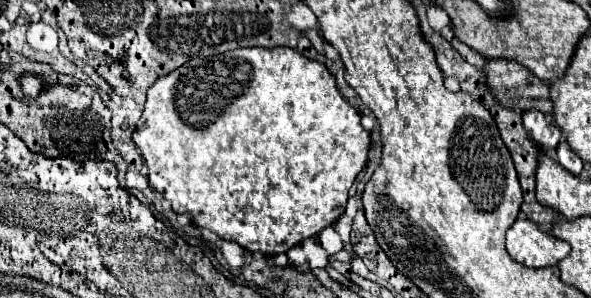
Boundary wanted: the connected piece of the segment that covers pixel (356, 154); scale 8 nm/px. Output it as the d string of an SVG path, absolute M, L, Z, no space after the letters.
M236 48L212 58L192 58L178 70L160 76L148 90L144 114L134 130L134 142L142 150L150 168L150 186L170 200L174 212L190 212L196 226L216 232L222 240L234 240L252 254L260 252L264 256L288 252L302 240L316 236L326 226L332 226L344 214L348 192L358 172L366 166L370 152L370 132L360 124L358 110L352 108L338 92L334 76L324 64L310 60L292 48Z

